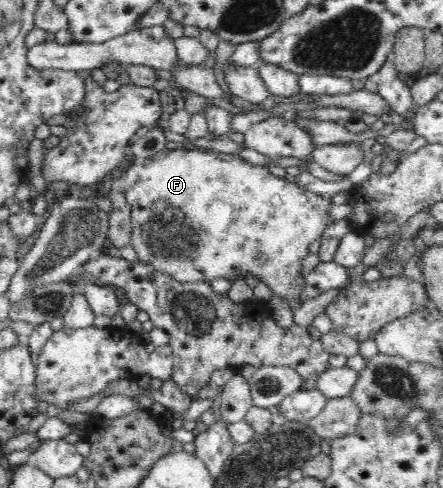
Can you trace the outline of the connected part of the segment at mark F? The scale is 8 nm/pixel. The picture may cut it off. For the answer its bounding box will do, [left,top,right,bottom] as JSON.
[125,147,333,307]

